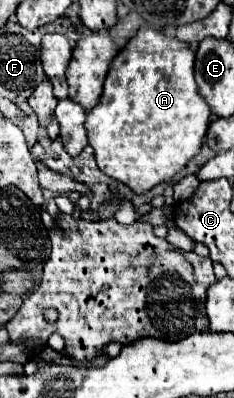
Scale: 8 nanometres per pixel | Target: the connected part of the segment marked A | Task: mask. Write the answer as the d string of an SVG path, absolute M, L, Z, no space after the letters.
M141 27L115 57L99 103L87 113L89 145L95 151L99 169L143 195L159 183L171 181L199 151L211 123L211 107L201 97L195 83L195 51L177 37L167 37L155 29Z

